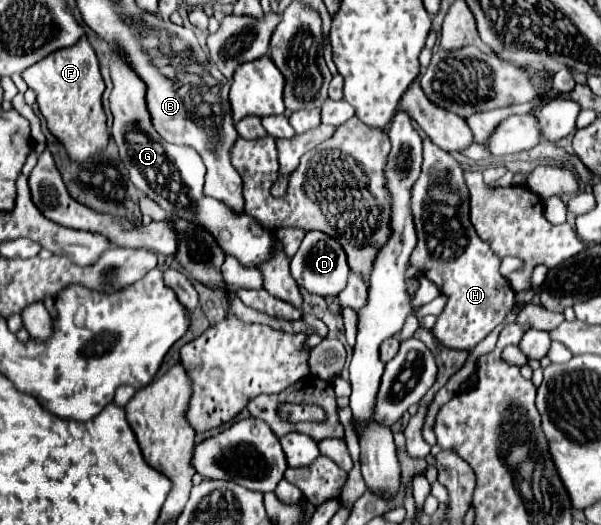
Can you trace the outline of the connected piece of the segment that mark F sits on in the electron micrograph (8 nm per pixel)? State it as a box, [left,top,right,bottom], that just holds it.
[22,36,110,162]

